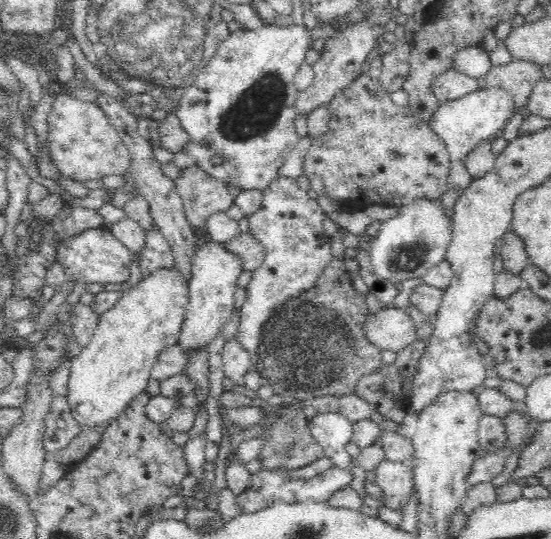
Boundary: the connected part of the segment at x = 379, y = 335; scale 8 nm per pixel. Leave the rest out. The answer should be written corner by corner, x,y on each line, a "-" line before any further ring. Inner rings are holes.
393,305
383,307
376,313
366,313
362,332
367,342
372,343
376,349
396,354
417,341
414,320
405,308

